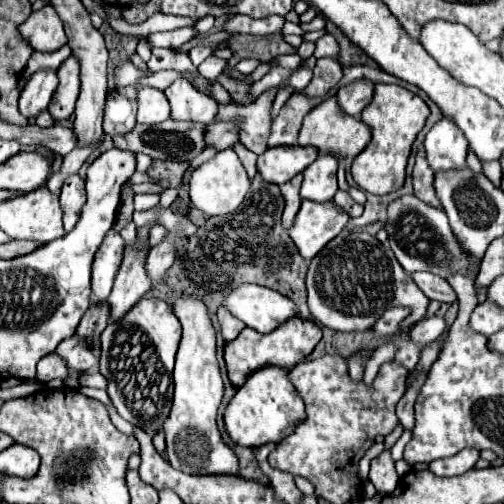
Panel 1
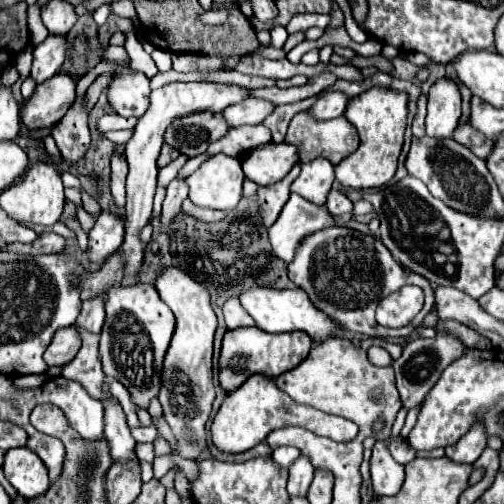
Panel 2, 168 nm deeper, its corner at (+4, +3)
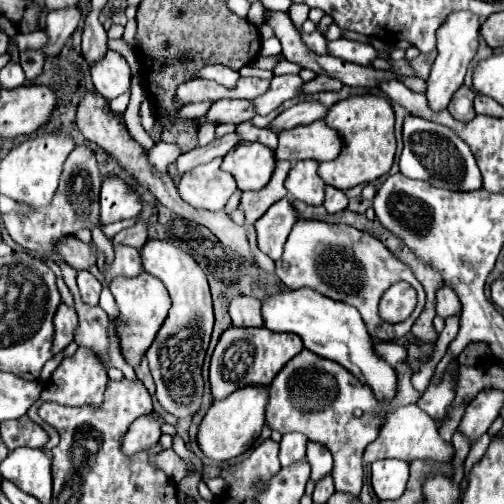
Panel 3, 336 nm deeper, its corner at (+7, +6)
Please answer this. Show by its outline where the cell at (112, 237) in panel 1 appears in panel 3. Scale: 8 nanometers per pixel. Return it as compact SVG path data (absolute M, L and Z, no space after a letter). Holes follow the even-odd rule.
M106 175L100 193L100 223L114 223L138 217L142 211L142 197L118 175Z

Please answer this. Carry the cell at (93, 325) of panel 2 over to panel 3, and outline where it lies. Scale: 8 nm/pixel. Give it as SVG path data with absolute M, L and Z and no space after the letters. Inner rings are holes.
M90 271L78 273L78 287L80 287L80 295L82 295L84 303L88 301L88 305L98 305L102 283Z

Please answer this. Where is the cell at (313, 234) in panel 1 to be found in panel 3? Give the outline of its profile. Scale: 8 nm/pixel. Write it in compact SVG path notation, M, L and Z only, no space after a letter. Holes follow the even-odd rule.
M288 199L276 201L272 209L268 209L256 223L256 241L258 249L266 253L270 259L278 261L282 257L284 241L292 229L292 225L298 221L294 207L290 205Z

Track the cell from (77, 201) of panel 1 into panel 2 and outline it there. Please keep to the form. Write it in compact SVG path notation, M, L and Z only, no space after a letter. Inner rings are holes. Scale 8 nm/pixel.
M83 98L75 100L69 112L65 114L65 118L51 132L67 164L79 162L87 154L89 142L91 142L87 114L81 110L81 104L83 104Z

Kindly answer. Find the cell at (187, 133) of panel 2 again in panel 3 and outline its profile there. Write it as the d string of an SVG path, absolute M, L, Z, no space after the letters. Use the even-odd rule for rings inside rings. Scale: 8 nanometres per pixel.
M220 99L198 121L200 121L200 125L204 121L244 123L244 121L250 121L254 115L256 115L256 109L252 109L252 101L244 101L244 99Z

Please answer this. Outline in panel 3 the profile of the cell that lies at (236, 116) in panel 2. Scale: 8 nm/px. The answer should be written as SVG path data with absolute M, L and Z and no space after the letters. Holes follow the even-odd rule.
M280 75L280 77L274 77L270 89L262 97L254 99L256 113L258 115L268 115L276 107L280 107L284 101L294 99L294 97L302 97L304 95L304 93L300 93L302 85L304 85L304 81L298 75Z

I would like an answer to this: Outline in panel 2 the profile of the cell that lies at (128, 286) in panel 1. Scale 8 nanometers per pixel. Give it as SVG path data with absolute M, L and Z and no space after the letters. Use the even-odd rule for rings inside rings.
M173 82L159 90L151 92L151 106L147 110L147 116L139 120L135 126L133 138L127 142L127 162L129 162L129 174L127 174L127 206L125 206L125 240L121 246L121 258L123 258L123 274L125 278L133 278L139 274L143 260L145 260L145 242L139 238L139 232L143 226L149 224L149 216L153 210L153 196L157 188L157 156L161 150L163 132L167 126L187 114L195 112L221 112L229 104L237 104L241 100L249 98L249 90L241 86L229 86L229 84L217 84L217 82Z

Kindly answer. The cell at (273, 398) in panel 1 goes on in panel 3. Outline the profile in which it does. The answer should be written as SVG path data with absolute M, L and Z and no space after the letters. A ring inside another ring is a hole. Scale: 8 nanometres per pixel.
M260 385L238 389L222 401L214 401L208 413L204 415L196 435L196 441L202 453L212 461L230 461L242 455L244 451L248 451L250 445L260 437L266 405L268 405L268 391L266 387L260 387Z

